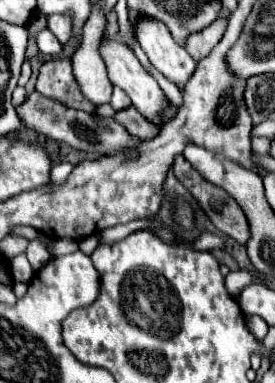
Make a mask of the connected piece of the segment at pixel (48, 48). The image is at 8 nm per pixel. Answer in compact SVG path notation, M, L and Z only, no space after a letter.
M43 28L35 34L35 40L37 40L37 48L41 54L49 54L49 56L57 56L61 52L61 44L57 42L57 38L53 36L51 30Z

